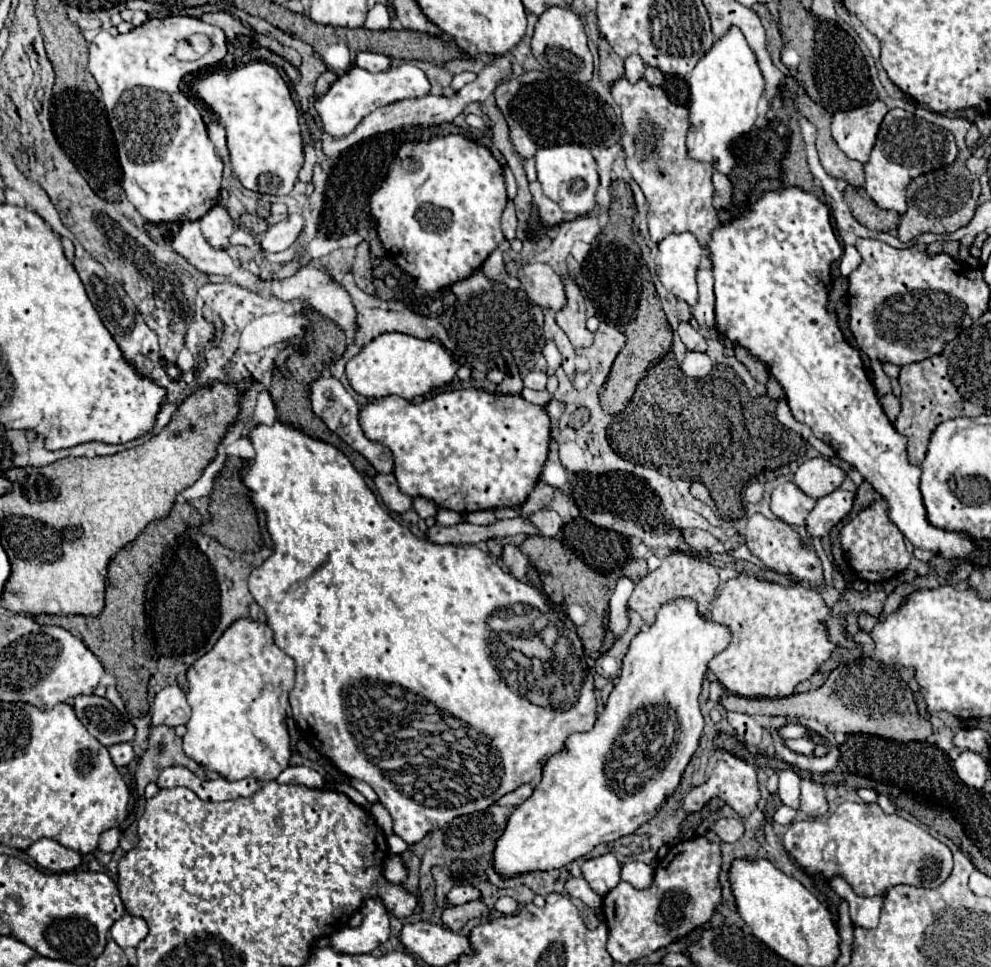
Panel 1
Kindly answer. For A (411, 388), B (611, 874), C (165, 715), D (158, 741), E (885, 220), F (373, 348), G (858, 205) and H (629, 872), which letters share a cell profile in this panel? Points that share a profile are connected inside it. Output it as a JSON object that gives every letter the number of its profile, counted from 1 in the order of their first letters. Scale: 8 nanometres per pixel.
{"A":1,"B":2,"C":3,"D":4,"E":5,"F":1,"G":5,"H":6}

